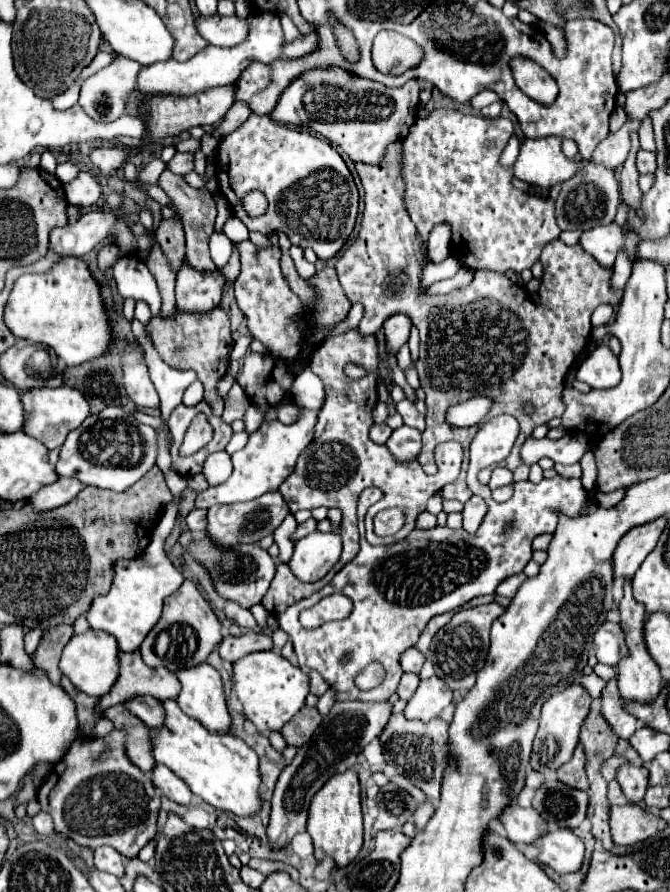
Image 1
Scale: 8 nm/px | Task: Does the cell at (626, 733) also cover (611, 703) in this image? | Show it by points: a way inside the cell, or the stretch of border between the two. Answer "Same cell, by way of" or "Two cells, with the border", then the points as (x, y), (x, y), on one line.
Same cell, by way of (625, 718)

